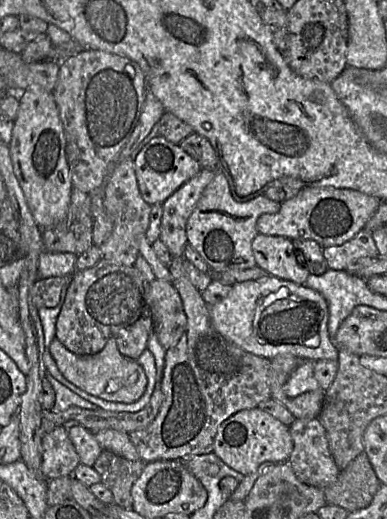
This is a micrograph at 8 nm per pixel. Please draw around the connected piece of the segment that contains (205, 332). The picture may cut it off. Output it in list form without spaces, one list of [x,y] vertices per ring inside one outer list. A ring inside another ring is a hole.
[[[173,257],[168,268],[171,283],[182,300],[187,326],[177,345],[165,352],[161,404],[156,418],[146,429],[129,433],[146,463],[211,453],[215,436],[225,420],[241,410],[257,408],[271,398],[271,361],[242,350],[214,329],[208,305],[186,276],[183,261],[183,257]]]

